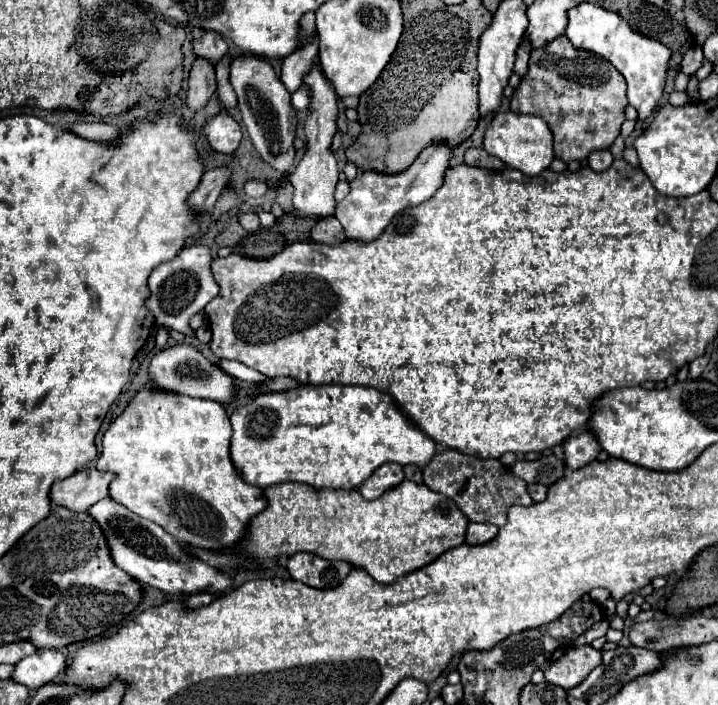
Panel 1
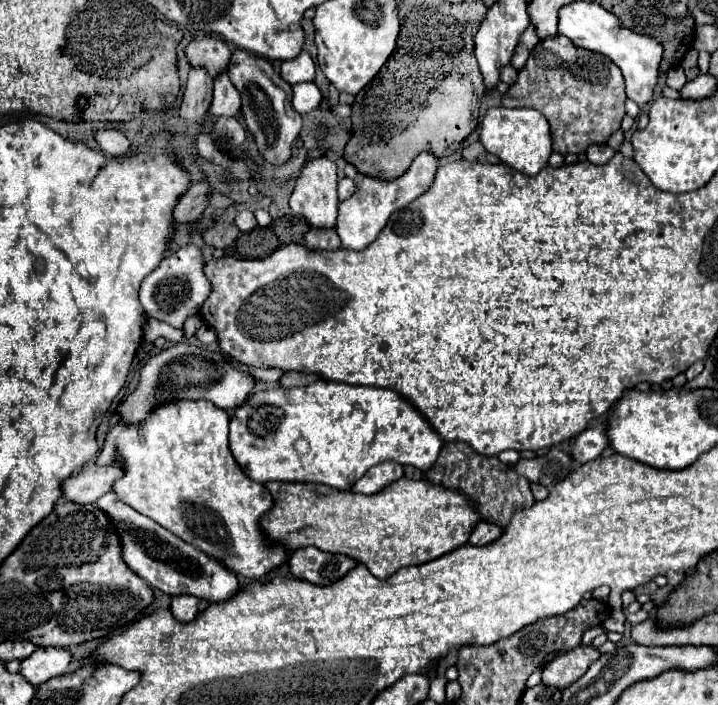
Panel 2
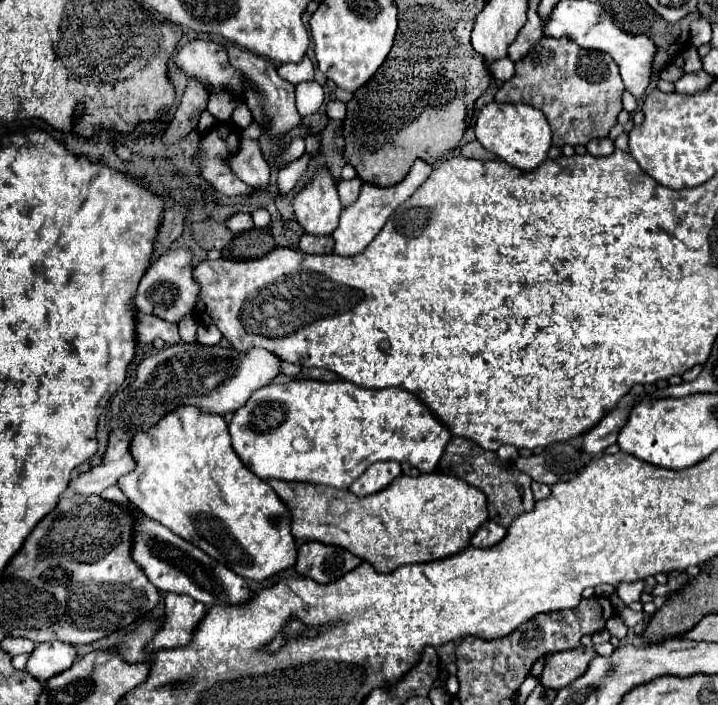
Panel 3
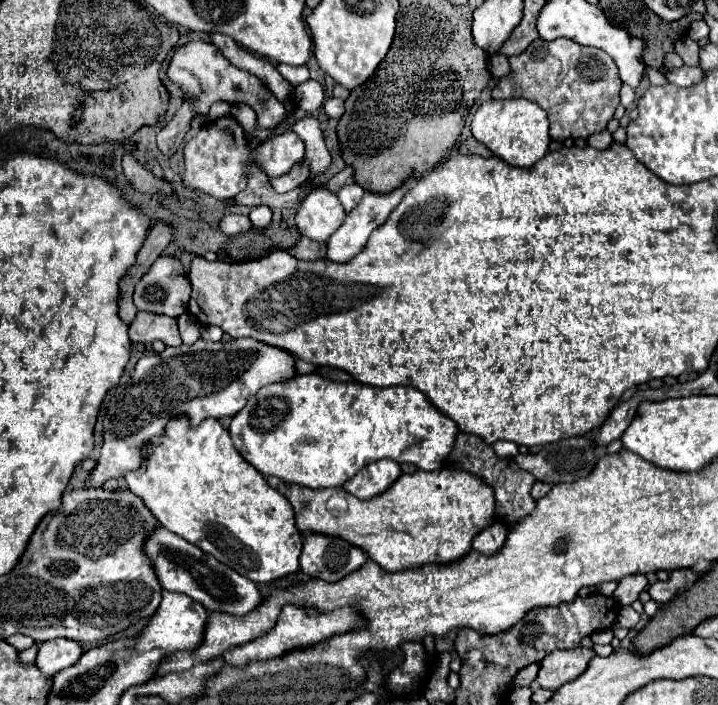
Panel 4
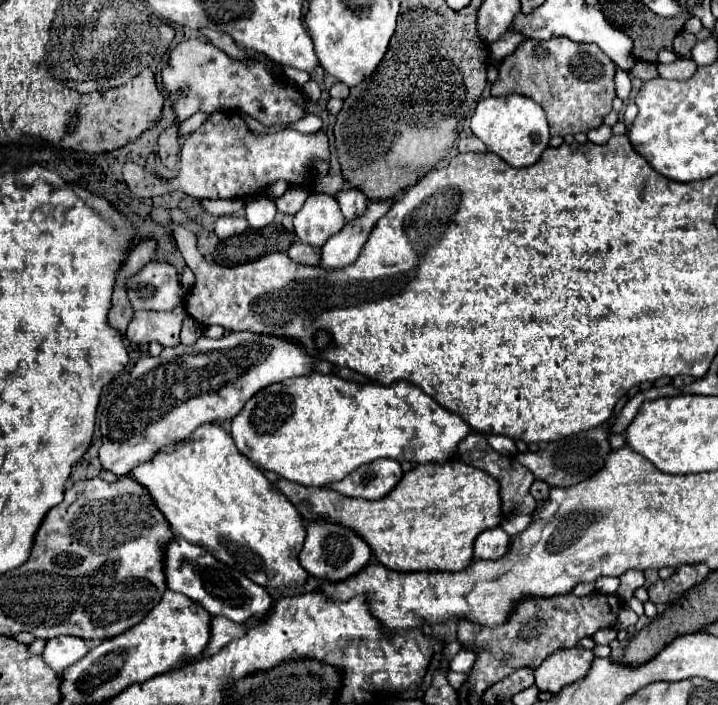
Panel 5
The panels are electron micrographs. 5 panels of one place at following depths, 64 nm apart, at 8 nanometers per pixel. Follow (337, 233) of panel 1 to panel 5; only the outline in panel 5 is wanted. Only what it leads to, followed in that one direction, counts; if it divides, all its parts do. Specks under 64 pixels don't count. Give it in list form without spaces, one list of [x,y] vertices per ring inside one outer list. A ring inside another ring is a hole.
[[[294,242],[288,250],[288,256],[296,262],[296,264],[304,264],[304,266],[316,266],[320,262],[320,248],[316,246],[308,246],[302,242]]]

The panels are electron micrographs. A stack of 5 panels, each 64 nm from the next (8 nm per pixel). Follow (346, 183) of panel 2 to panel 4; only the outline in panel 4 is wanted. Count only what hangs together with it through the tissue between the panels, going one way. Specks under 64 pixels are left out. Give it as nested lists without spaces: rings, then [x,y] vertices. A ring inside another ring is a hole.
[[[346,184],[336,196],[342,202],[344,212],[350,212],[362,200],[362,194],[364,194],[364,190],[358,184]]]

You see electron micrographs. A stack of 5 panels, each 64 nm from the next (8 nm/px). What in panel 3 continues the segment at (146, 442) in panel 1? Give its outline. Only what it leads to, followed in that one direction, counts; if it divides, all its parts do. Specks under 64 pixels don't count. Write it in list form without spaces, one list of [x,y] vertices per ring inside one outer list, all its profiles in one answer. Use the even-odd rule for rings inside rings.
[[[182,406],[166,414],[154,428],[136,434],[130,444],[136,468],[124,474],[118,484],[128,500],[148,518],[160,522],[180,538],[196,544],[208,556],[240,574],[246,580],[262,582],[296,564],[298,544],[290,532],[288,506],[236,456],[230,446],[228,424],[218,414],[202,414],[196,406]]]

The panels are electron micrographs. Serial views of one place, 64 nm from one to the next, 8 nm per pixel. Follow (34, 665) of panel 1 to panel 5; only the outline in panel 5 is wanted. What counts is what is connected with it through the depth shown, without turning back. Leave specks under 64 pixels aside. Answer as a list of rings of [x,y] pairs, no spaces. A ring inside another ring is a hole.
[[[58,636],[48,640],[44,648],[44,660],[54,672],[64,672],[64,668],[82,660],[90,650],[90,642],[80,640],[78,636]]]

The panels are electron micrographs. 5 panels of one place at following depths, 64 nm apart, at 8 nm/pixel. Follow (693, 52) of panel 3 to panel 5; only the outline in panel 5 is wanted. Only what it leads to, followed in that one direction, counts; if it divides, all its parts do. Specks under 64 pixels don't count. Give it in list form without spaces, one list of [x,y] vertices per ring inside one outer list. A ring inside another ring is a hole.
[[[680,32],[676,38],[674,38],[674,52],[684,56],[684,58],[690,58],[690,48],[694,46],[696,42],[696,36],[694,34],[688,34],[688,32]]]

